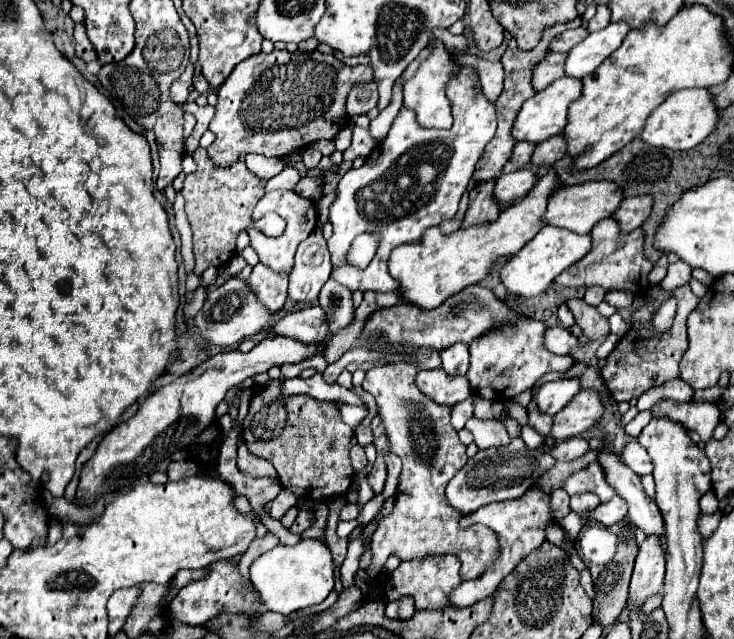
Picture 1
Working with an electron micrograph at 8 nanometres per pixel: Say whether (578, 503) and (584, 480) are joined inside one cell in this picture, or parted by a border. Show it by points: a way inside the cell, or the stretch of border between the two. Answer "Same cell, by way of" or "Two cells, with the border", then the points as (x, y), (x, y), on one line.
Two cells, with the border (570, 496), (582, 495), (583, 493), (594, 493), (600, 499), (600, 504)

